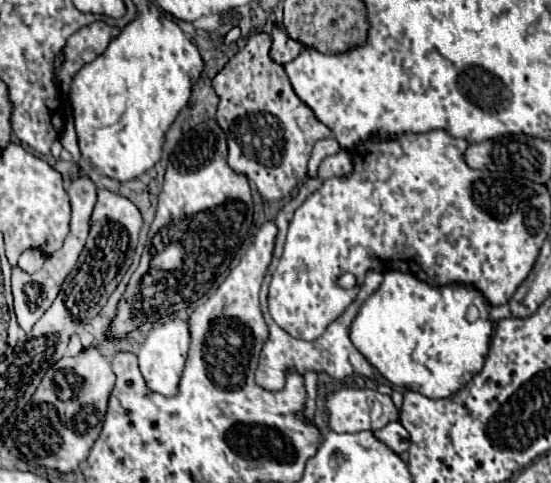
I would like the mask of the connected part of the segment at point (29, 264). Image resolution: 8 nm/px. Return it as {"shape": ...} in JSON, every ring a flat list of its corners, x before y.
{"shape":[[26,250,20,260,18,260,18,266,26,272,26,274,34,274,42,268,44,264,44,254,40,250]]}

